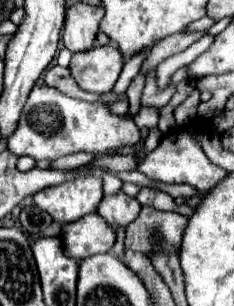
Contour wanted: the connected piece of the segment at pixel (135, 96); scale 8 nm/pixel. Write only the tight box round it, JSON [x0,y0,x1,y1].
[126,74,144,104]

